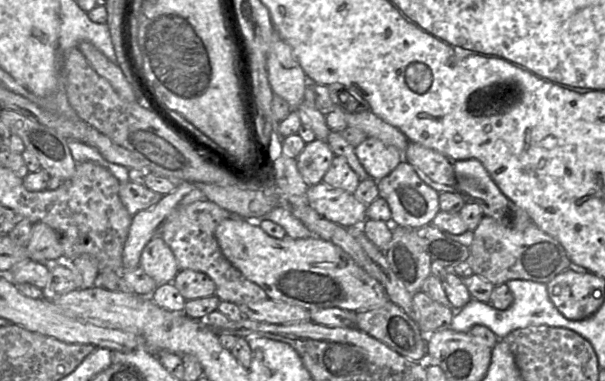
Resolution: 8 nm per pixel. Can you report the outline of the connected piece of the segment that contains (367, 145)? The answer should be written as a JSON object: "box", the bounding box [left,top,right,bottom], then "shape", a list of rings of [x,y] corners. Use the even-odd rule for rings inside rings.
{"box":[354,137,404,181],"shape":[[[367,137],[354,149],[365,171],[375,181],[387,176],[404,160],[398,149],[375,137]]]}

